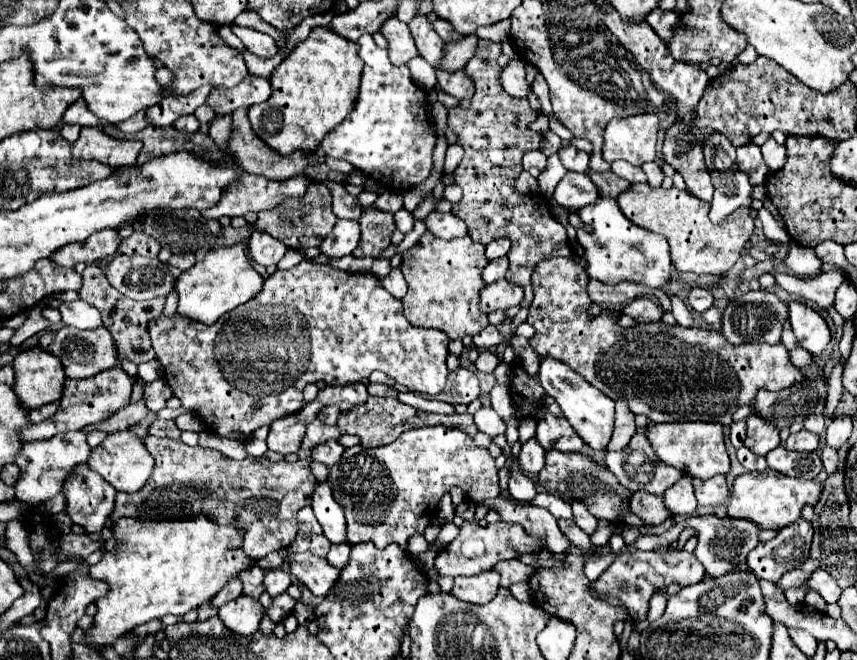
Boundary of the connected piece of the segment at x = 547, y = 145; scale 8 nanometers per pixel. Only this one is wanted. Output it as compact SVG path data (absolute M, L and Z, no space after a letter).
M552 131L550 133L546 133L544 135L544 139L542 139L542 143L540 143L540 151L542 153L548 153L548 155L552 155L552 153L556 153L558 149L560 149L560 137L558 135L554 135Z

